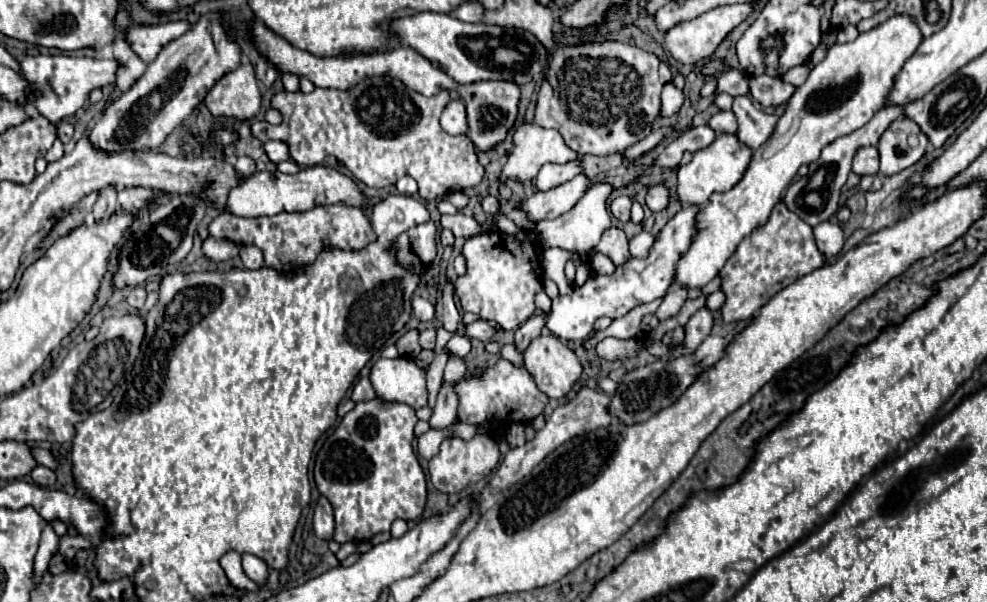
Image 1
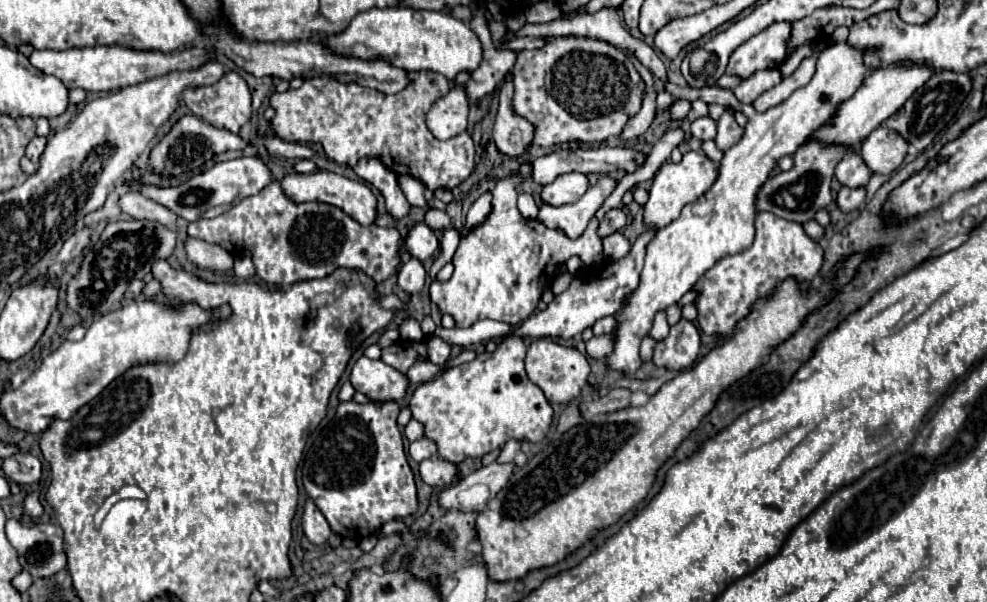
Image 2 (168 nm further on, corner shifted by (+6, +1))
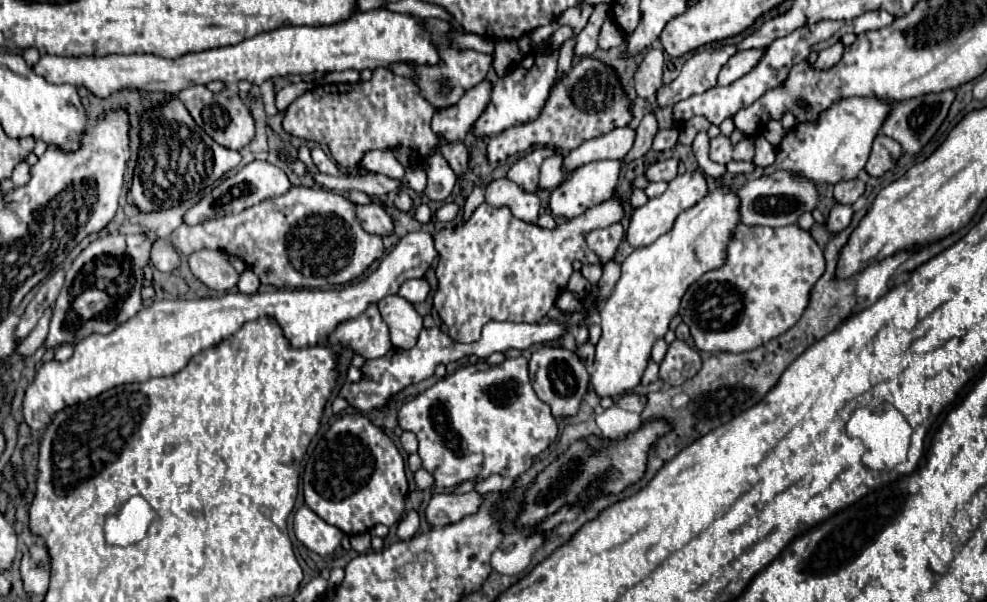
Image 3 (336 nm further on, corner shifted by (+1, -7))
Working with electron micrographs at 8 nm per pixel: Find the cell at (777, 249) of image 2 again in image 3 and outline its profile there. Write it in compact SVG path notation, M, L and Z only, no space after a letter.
M737 223L725 249L725 263L707 271L683 295L679 315L701 351L741 353L785 333L809 301L809 291L825 271L825 259L813 237L797 225L769 229Z

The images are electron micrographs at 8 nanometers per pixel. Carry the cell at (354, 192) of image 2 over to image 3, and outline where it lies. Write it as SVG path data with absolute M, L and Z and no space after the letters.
M379 203L357 205L357 217L367 233L381 235L381 237L393 233L393 221Z

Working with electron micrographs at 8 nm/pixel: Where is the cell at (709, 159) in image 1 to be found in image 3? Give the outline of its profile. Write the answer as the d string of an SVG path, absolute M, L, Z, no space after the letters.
M695 171L695 173L683 173L683 175L677 175L667 191L661 195L661 197L655 197L655 199L649 199L643 207L637 207L631 215L631 221L629 221L629 229L627 229L627 235L625 235L625 241L639 249L639 247L647 247L651 245L659 235L667 233L671 227L673 227L673 221L675 217L693 207L695 203L699 203L703 197L707 195L707 181L705 181L705 175L701 171Z

